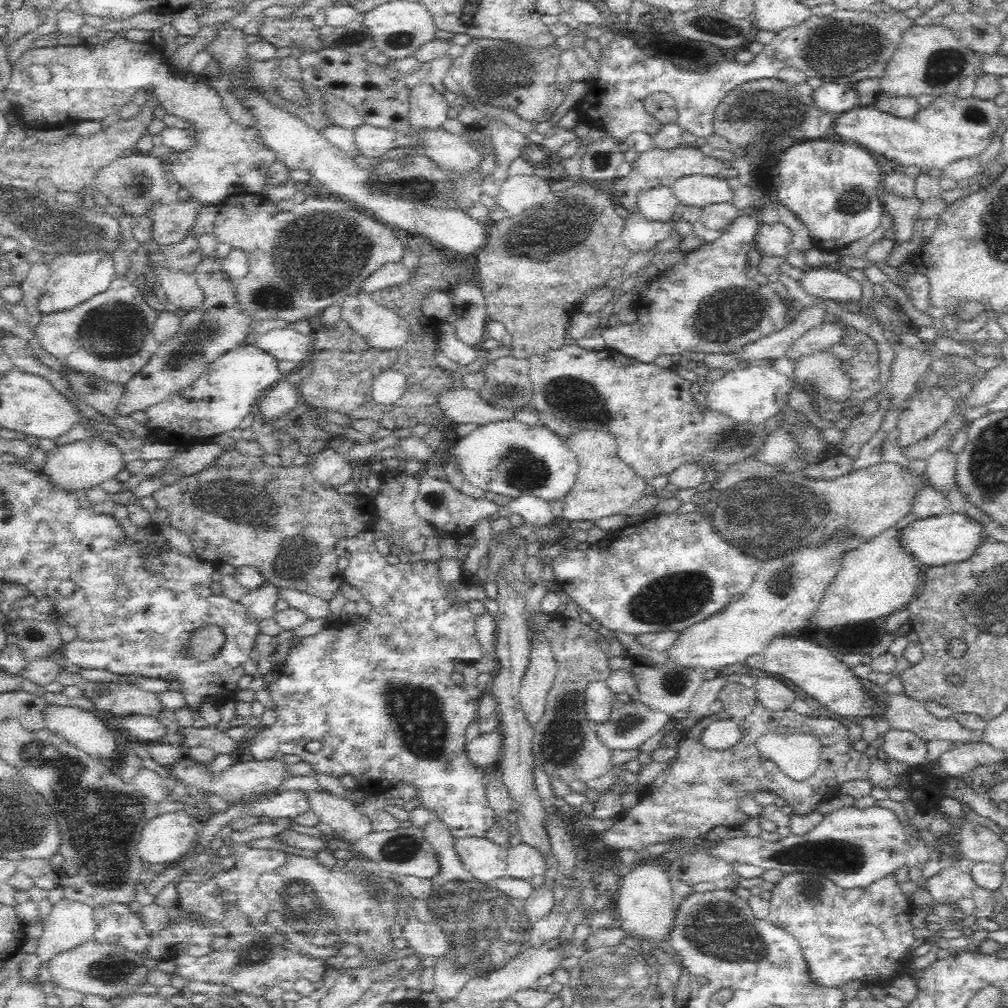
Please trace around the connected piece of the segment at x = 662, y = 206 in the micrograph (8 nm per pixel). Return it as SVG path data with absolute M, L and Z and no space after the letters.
M656 187L638 195L637 208L648 220L667 221L674 214L674 207L679 204L672 187Z

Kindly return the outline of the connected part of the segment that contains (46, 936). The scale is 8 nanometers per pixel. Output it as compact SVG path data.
M61 899L57 903L52 904L50 914L47 920L43 923L42 936L38 938L38 948L35 955L40 960L40 966L36 972L37 985L40 985L47 990L55 987L50 972L49 963L58 955L67 951L72 951L72 948L77 948L80 944L84 944L86 940L93 938L95 932L96 921L94 921L94 910L90 905L80 901Z

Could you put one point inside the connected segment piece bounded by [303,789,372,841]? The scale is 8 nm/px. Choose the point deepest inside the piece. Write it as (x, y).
(344, 818)

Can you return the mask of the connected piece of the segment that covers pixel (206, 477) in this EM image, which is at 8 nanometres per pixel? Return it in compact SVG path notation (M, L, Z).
M226 447L216 460L200 472L183 476L174 484L165 485L152 494L159 509L168 512L170 526L186 535L194 552L215 568L230 564L235 569L255 566L265 578L285 590L298 589L330 602L344 578L338 571L337 543L360 532L372 530L376 516L374 497L361 492L339 494L336 488L314 481L312 467L268 466L256 456L244 456L238 450Z

